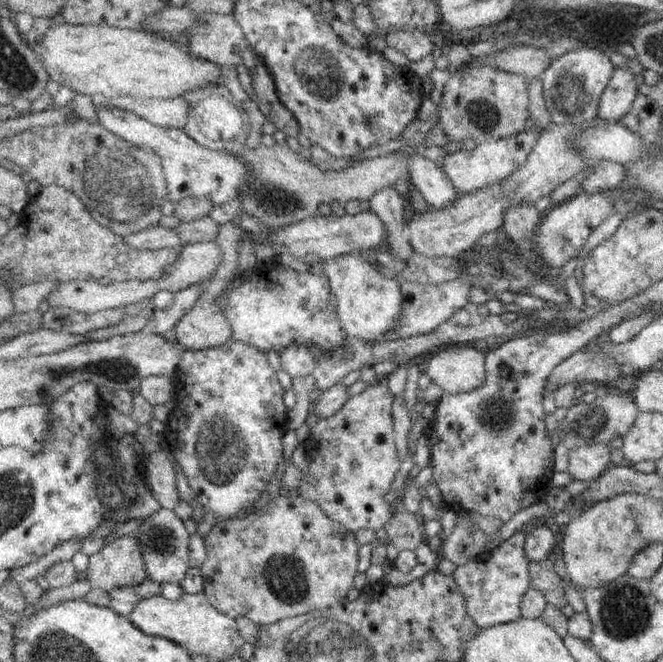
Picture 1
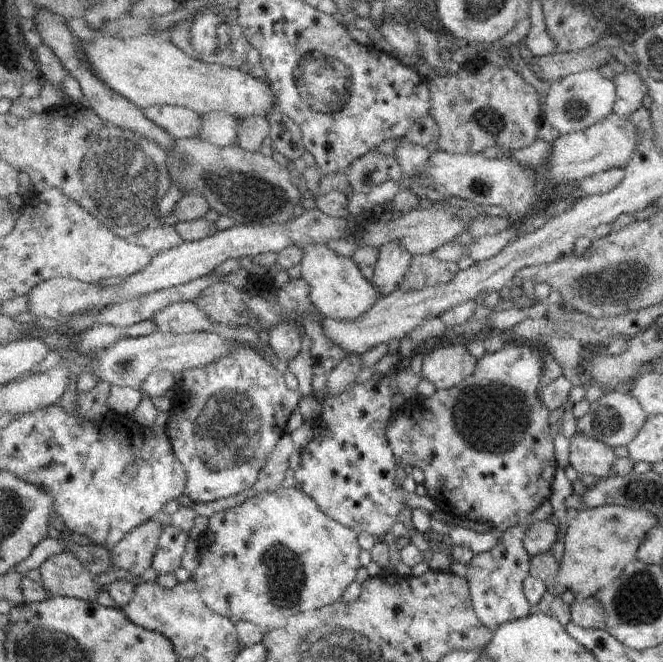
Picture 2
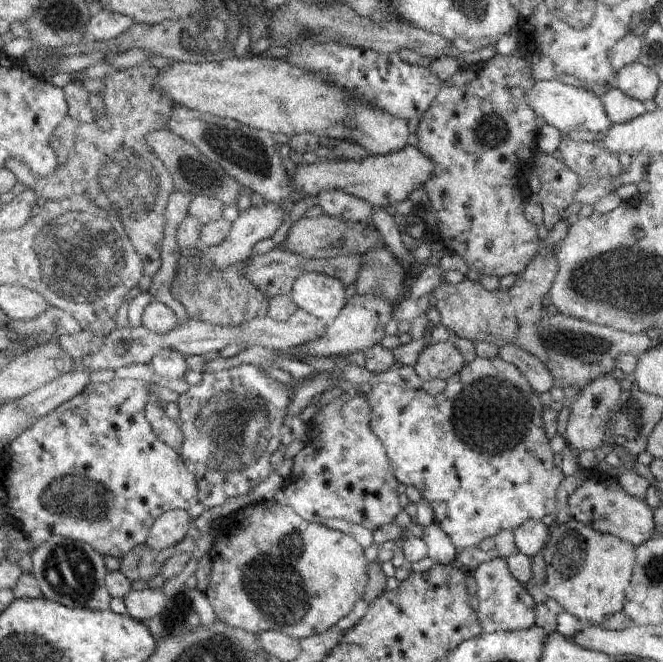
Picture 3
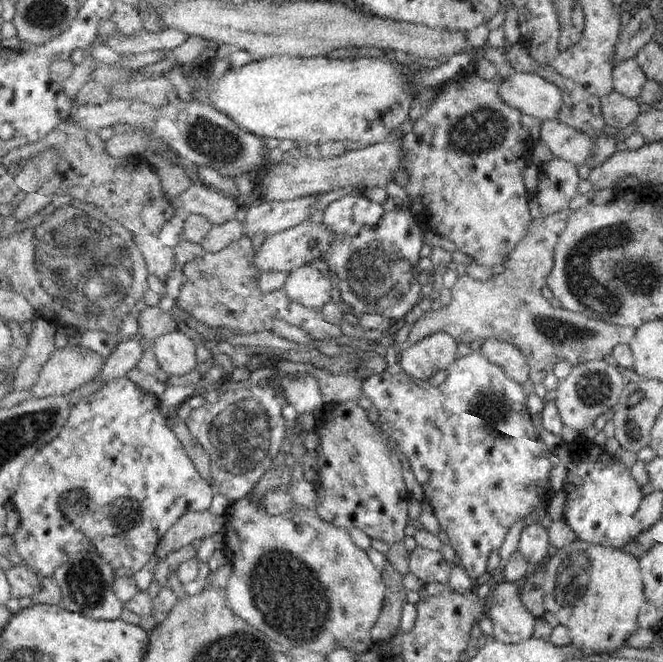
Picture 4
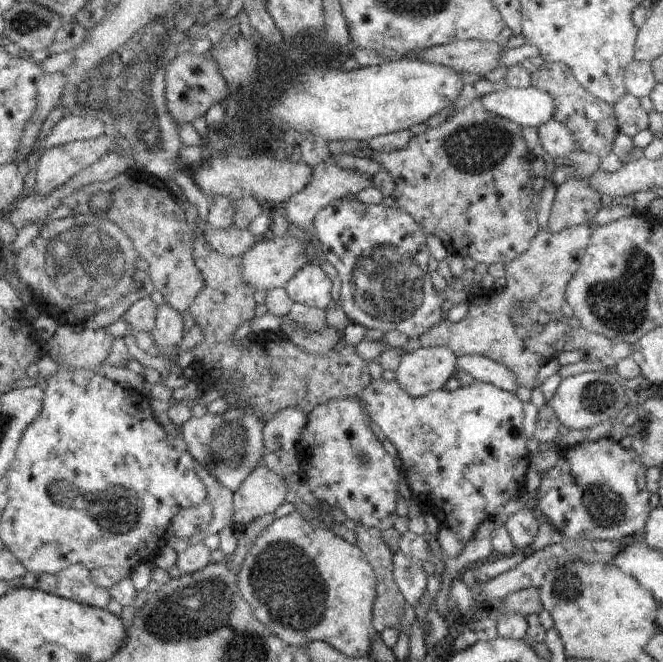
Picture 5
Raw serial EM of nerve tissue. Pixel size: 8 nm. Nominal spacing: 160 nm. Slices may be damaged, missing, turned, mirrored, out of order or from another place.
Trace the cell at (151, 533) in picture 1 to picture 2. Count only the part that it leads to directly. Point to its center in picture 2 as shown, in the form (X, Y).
(173, 544)

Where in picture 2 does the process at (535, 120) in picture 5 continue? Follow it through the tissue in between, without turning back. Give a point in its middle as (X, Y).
(574, 103)

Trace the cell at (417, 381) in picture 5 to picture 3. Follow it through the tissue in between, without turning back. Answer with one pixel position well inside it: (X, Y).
(443, 360)

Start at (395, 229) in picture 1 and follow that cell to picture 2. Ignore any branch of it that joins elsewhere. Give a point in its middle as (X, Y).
(394, 261)

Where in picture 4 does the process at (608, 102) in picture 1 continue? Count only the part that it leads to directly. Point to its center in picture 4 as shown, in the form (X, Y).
(628, 79)

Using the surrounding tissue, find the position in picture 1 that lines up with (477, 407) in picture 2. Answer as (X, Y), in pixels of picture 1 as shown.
(484, 406)

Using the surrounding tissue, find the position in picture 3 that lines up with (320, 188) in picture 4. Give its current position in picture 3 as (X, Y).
(322, 188)

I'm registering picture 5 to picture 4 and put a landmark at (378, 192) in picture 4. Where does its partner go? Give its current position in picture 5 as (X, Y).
(379, 198)

